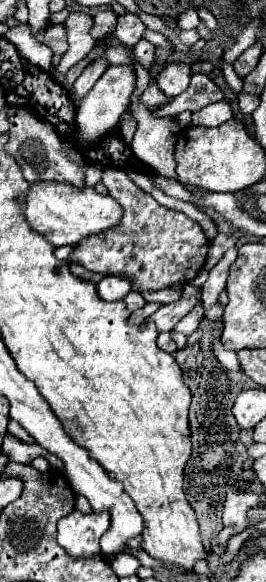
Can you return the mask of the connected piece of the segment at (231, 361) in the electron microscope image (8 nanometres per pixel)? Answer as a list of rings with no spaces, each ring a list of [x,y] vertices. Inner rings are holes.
[[[216,341],[216,357],[218,357],[218,361],[220,361],[220,365],[224,369],[228,369],[228,371],[240,371],[240,363],[238,363],[236,353],[226,351],[220,341]]]

